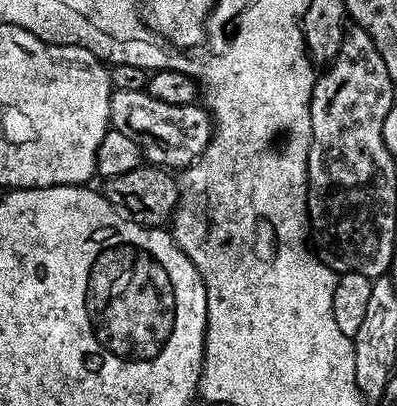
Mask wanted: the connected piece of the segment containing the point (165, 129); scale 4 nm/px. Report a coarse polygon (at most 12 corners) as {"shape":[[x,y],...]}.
{"shape":[[112,89],[109,126],[160,168],[198,163],[213,140],[202,105]]}

